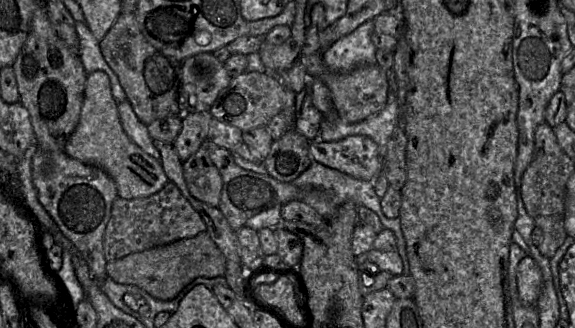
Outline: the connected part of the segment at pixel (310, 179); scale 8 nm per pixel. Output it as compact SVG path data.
M312 161L311 165L296 179L291 182L293 185L301 189L320 189L331 195L331 199L336 205L341 205L344 202L353 202L356 206L364 206L374 211L384 228L391 230L396 238L397 252L399 253L403 263L403 274L410 275L409 261L406 254L405 238L401 230L400 218L388 218L384 215L381 209L381 198L375 192L373 181L364 181L355 179L338 170L324 166L316 161Z

